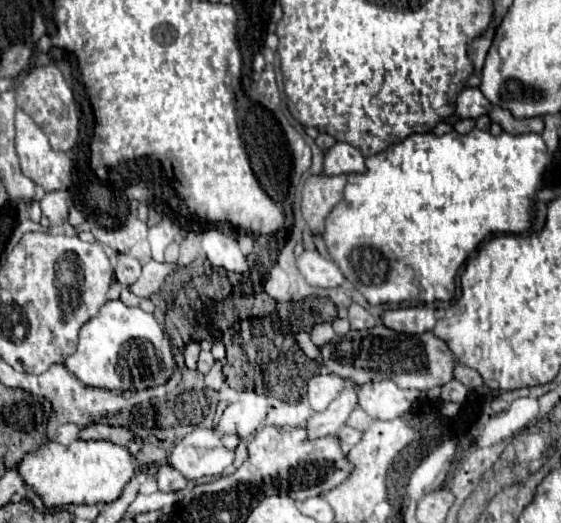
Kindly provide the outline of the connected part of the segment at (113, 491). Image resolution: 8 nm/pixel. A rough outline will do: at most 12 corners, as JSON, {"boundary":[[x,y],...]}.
{"boundary":[[48,441],[18,461],[46,507],[112,503],[130,451],[110,441]]}

